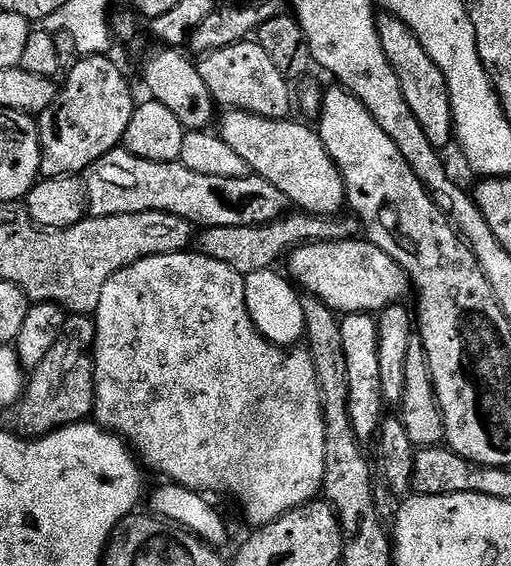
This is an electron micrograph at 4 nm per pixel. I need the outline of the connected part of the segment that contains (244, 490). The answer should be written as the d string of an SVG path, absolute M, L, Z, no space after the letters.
M188 250L186 252L178 252L177 254L161 254L153 258L145 258L141 262L133 262L133 266L129 266L125 270L121 270L117 274L113 274L113 278L109 278L109 282L105 282L105 290L101 290L101 302L97 302L97 310L93 313L95 321L95 347L93 355L95 357L95 410L94 419L100 428L117 436L122 436L128 445L133 449L136 457L141 461L144 469L152 468L155 472L160 472L163 478L170 483L179 484L183 488L187 488L190 492L200 494L212 494L211 492L228 492L231 496L236 496L243 503L245 511L251 515L252 525L262 526L272 524L277 518L281 518L285 513L292 512L295 508L300 508L302 504L309 504L322 493L323 479L325 478L325 418L323 417L323 407L321 406L321 390L317 386L317 370L313 370L313 358L306 350L306 347L295 346L288 350L286 347L270 344L265 337L259 333L257 326L253 322L253 318L249 318L249 310L245 302L245 277L233 270L229 266L225 266L225 262L213 262L213 258L203 256L197 250Z

